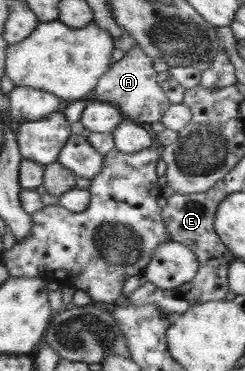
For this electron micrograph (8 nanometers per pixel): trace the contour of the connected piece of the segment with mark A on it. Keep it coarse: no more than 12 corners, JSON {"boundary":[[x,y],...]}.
{"boundary":[[125,51],[92,97],[124,119],[156,123],[171,106],[152,58]]}

